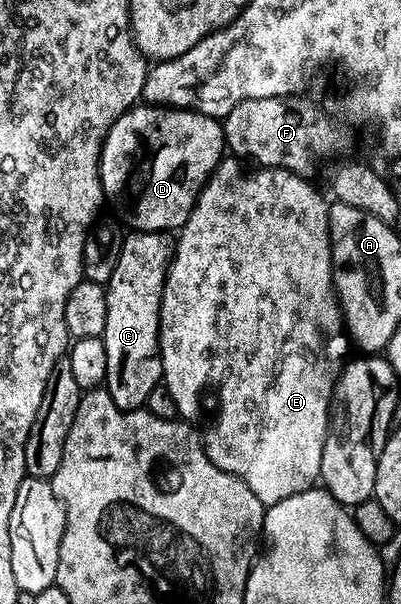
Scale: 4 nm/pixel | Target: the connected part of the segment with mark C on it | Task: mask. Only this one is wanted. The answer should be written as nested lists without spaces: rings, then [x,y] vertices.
[[[132,232],[120,249],[114,276],[106,284],[106,376],[104,382],[118,408],[138,410],[150,392],[161,385],[164,369],[160,359],[160,305],[168,275],[164,249],[169,239],[160,232]]]

